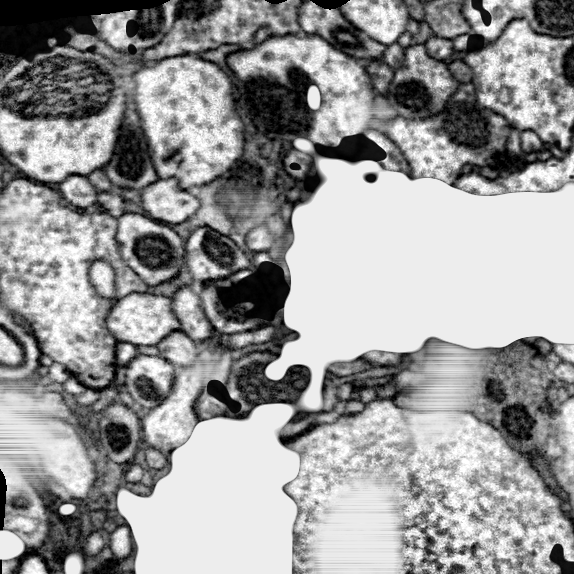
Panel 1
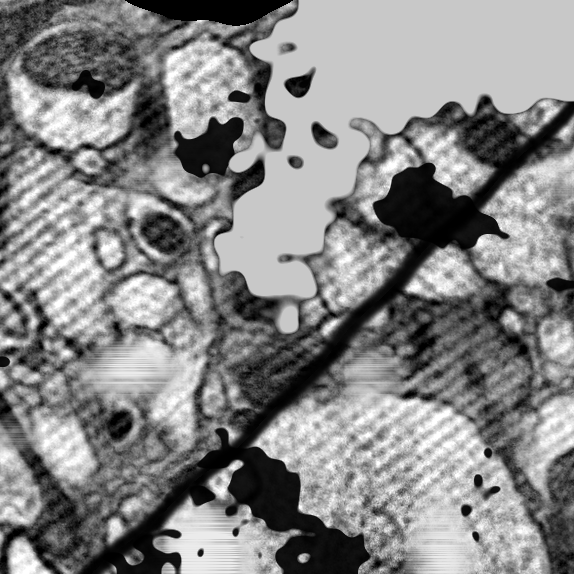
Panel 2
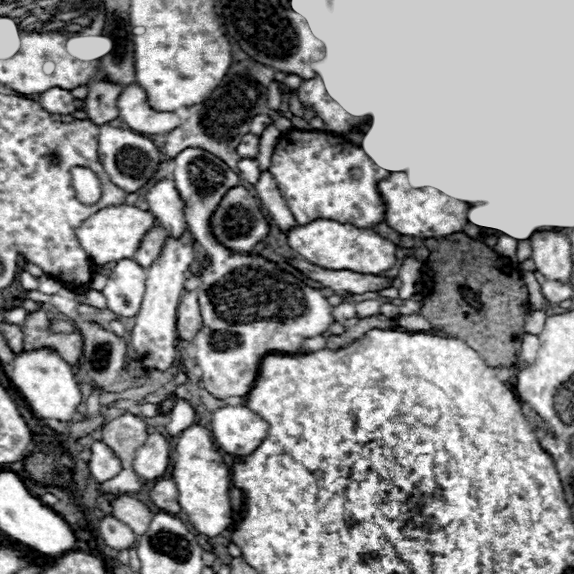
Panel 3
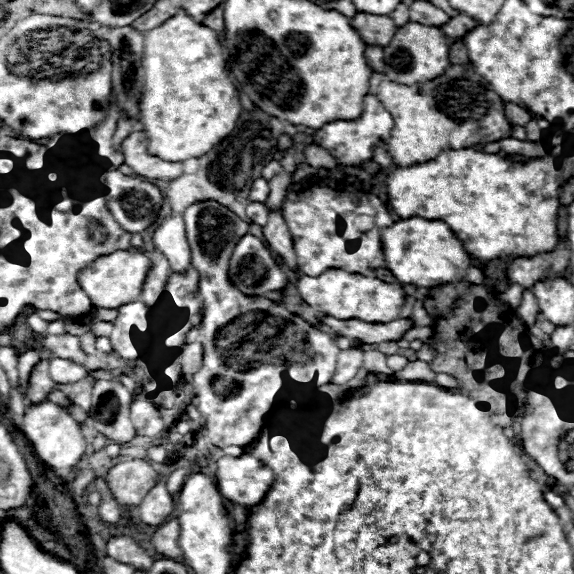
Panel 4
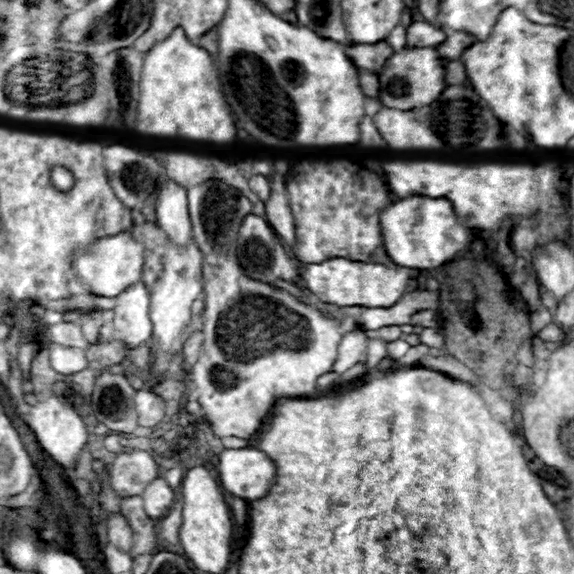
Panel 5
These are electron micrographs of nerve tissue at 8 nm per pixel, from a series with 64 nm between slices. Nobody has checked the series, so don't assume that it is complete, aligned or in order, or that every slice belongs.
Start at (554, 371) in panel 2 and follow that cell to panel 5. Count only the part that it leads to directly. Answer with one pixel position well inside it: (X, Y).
(569, 310)

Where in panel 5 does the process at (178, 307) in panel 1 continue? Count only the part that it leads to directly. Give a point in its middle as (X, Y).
(173, 203)

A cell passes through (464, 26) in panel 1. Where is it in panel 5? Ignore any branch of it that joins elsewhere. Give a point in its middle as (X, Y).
(430, 1)

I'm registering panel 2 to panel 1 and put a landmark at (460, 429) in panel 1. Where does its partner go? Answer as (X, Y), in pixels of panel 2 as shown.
(436, 418)

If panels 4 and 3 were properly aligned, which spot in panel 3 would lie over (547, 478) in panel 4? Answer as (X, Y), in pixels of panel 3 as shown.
(543, 425)

